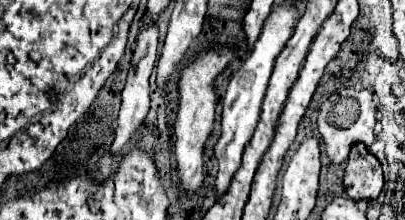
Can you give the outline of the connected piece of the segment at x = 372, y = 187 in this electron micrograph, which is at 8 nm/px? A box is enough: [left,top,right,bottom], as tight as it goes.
[343,144,383,200]

